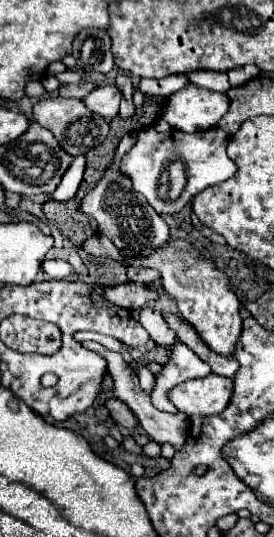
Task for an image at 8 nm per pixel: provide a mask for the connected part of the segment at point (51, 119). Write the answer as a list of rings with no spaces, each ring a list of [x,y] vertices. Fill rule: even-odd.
[[[55,97],[55,99],[41,99],[35,107],[33,107],[33,115],[35,115],[35,121],[45,125],[47,129],[53,131],[55,139],[59,141],[59,145],[73,157],[81,155],[81,153],[87,153],[89,149],[93,149],[95,145],[101,145],[101,141],[107,137],[107,131],[109,131],[109,123],[89,111],[85,107],[83,101],[79,99],[63,99],[63,97]]]

